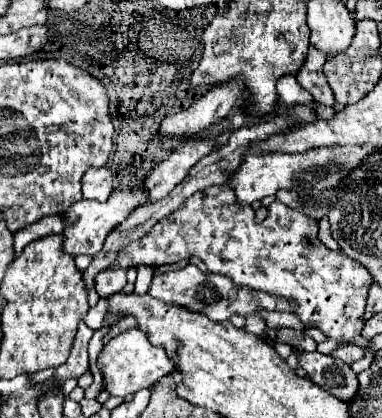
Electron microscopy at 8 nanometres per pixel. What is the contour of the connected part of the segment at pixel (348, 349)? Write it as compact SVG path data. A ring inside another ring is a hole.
M344 344L344 346L332 350L332 356L334 356L334 358L340 358L340 360L346 362L346 364L352 364L352 362L356 362L356 360L360 360L360 358L364 356L364 350L358 348L358 346Z

